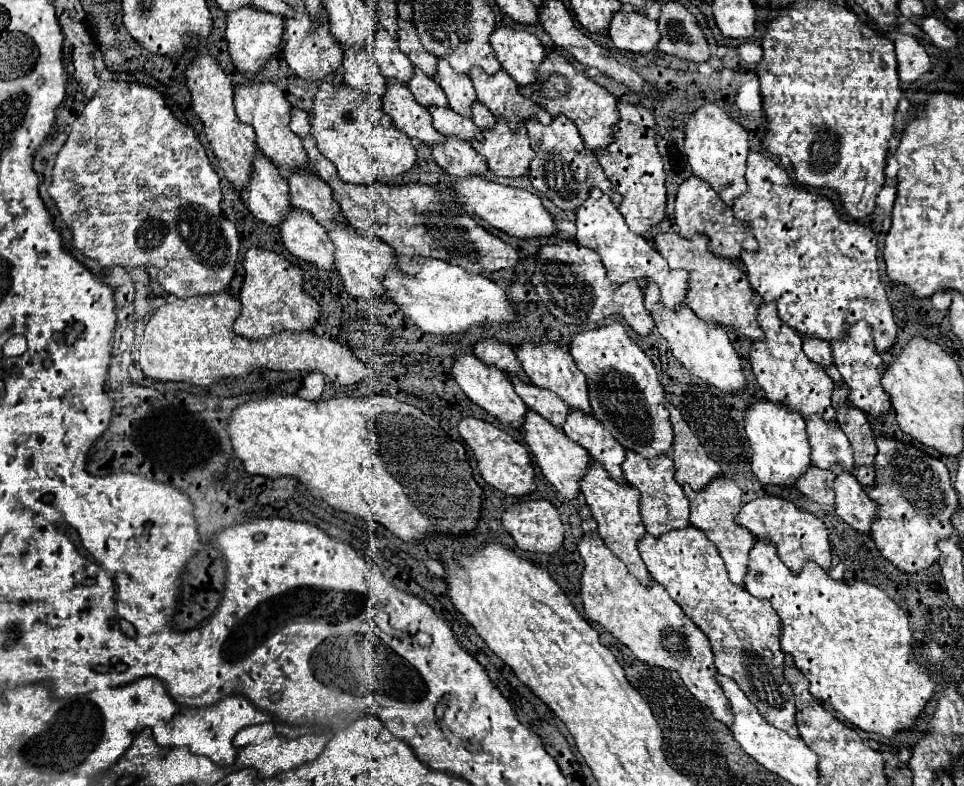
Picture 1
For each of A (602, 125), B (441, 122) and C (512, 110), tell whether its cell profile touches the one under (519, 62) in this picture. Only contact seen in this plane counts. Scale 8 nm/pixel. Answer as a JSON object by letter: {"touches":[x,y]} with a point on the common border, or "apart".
{"A":{"touches":[537,73]},"B":"apart","C":{"touches":[510,76]}}

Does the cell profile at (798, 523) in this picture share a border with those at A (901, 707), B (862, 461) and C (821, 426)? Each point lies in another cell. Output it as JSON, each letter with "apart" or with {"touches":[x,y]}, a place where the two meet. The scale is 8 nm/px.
{"A":{"touches":[785,563]},"B":"apart","C":"apart"}

